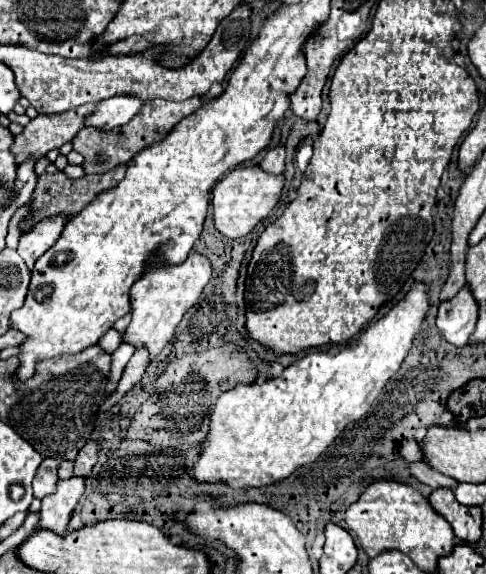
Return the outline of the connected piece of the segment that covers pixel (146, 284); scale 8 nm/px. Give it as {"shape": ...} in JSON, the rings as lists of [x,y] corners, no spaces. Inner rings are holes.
{"shape":[[[190,251],[184,263],[168,265],[160,253],[150,253],[144,275],[130,289],[132,323],[124,331],[124,341],[132,343],[134,347],[148,347],[150,359],[154,359],[172,339],[174,329],[182,321],[184,313],[198,301],[210,277],[212,277],[212,263],[206,255]]]}

